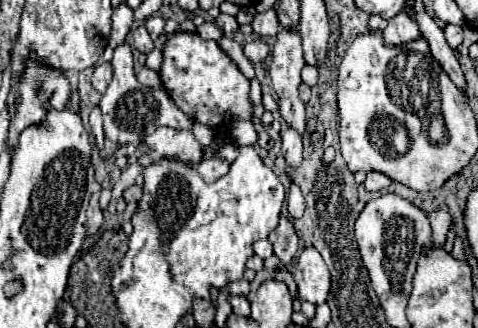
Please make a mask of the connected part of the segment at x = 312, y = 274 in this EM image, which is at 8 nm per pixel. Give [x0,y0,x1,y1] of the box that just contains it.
[293,246,331,304]

